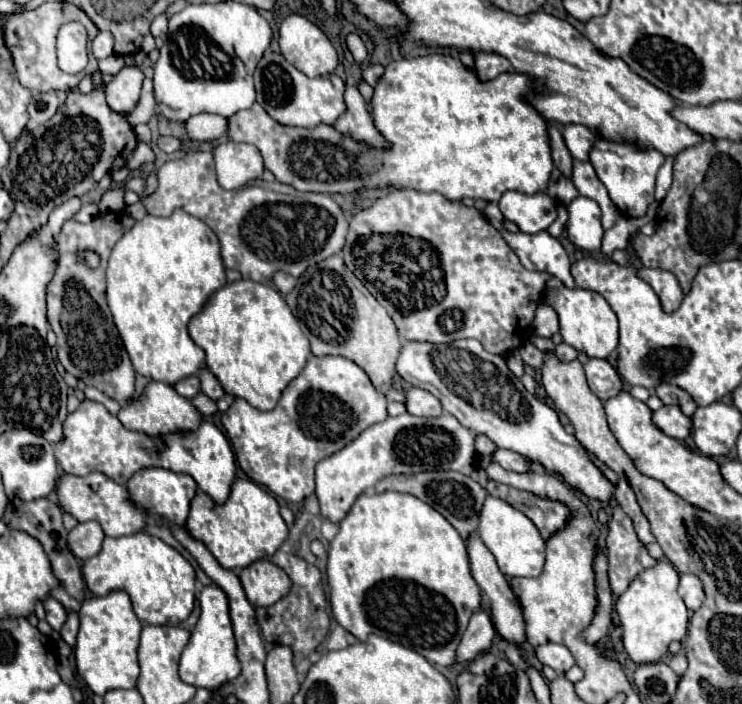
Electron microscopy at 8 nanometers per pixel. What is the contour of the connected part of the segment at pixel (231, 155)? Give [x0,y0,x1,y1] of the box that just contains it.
[213,140,263,190]

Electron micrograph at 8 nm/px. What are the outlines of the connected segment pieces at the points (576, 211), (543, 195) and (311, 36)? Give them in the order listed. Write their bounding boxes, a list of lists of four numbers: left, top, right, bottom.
[[567,196,603,254],[499,192,557,234],[279,14,339,78]]

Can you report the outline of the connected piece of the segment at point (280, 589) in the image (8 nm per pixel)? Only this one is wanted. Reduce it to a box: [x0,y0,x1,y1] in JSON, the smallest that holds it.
[239,558,291,608]

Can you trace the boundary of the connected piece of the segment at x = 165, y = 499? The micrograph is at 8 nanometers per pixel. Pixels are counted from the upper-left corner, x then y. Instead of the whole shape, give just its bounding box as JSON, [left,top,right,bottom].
[127,468,197,528]

